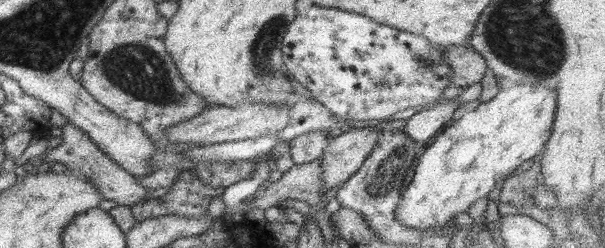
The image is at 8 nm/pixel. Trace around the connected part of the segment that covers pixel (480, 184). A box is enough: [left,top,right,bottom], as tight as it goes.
[395,83,556,232]

